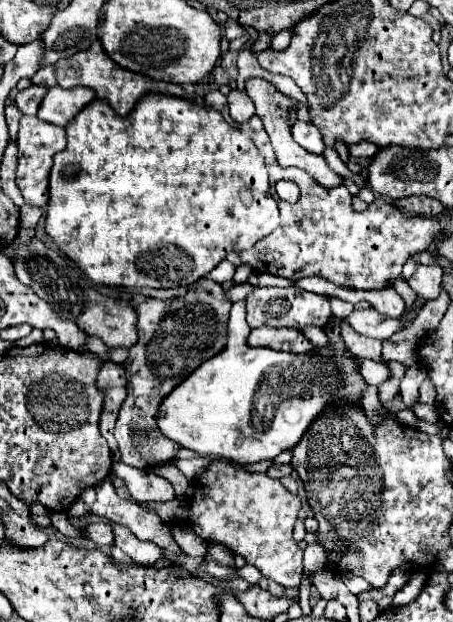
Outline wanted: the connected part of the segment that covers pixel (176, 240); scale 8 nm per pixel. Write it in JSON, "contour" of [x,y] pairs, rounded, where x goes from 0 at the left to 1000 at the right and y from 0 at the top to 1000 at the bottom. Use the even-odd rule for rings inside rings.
{"contour":[[[329,148],[320,151],[289,183],[263,186],[236,164],[205,161],[192,167],[166,190],[143,203],[148,212],[148,235],[139,244],[126,244],[117,251],[117,270],[108,283],[108,328],[104,328],[104,376],[117,383],[117,389],[161,418],[170,428],[210,453],[227,460],[333,460],[333,463],[391,463],[391,460],[417,460],[435,453],[439,447],[457,444],[506,405],[514,402],[545,402],[581,379],[598,376],[611,363],[651,357],[651,328],[625,322],[609,322],[605,296],[594,280],[581,251],[572,248],[567,235],[554,228],[545,215],[536,215],[528,206],[497,196],[497,190],[453,167],[435,167],[413,158]]]}

